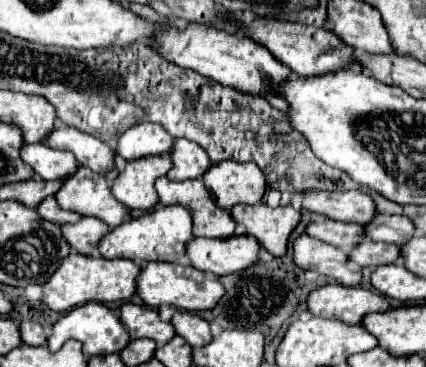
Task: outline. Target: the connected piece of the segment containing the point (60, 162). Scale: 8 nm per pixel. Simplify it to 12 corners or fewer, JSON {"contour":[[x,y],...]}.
{"contour":[[24,143],[22,161],[42,179],[78,169],[72,151]]}

